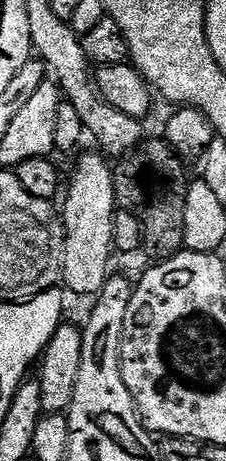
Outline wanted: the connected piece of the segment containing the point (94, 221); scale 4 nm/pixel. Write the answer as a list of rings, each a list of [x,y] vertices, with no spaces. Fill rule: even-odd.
[[[100,152],[89,153],[77,165],[77,170],[73,173],[73,178],[69,181],[69,190],[64,190],[65,213],[63,209],[63,224],[65,227],[65,262],[61,268],[63,274],[63,285],[66,290],[78,293],[81,297],[92,298],[100,293],[105,282],[111,276],[109,270],[109,260],[115,257],[113,248],[113,214],[118,208],[115,187],[113,186],[113,170],[110,162],[105,162],[106,158]]]

